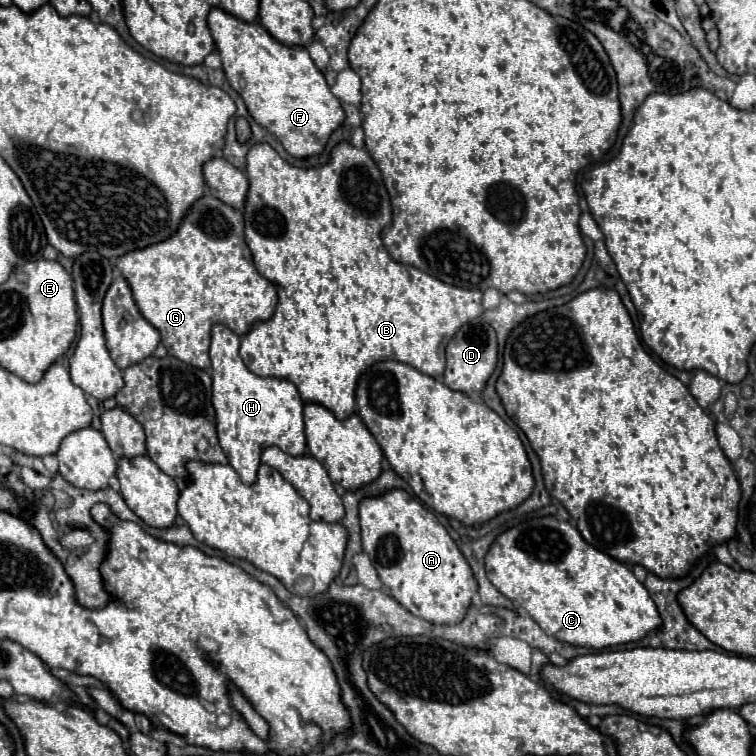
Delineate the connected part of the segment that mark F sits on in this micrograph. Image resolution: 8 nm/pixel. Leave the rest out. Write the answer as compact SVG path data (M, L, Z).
M220 8L210 12L208 28L222 56L226 78L246 102L250 116L274 134L290 156L308 158L322 154L330 134L344 122L344 110L308 50L290 48L272 38L260 24L248 24Z

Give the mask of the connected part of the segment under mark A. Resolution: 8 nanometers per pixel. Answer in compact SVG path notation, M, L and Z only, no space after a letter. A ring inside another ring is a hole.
M390 490L380 498L360 502L362 548L370 556L382 584L406 610L432 624L458 624L468 608L478 582L438 518L406 490Z

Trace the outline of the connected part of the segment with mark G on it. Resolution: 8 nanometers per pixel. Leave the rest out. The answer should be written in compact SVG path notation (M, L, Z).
M202 196L186 214L178 232L146 250L134 250L116 260L118 270L130 282L134 300L142 310L142 316L160 332L162 344L168 354L196 368L206 370L210 366L208 348L210 348L210 330L214 324L224 324L238 336L244 336L254 324L266 322L272 318L278 294L276 286L266 280L254 268L250 248L244 240L244 216L240 210L230 208L214 196Z

